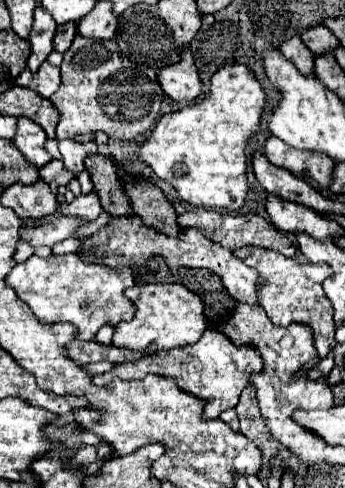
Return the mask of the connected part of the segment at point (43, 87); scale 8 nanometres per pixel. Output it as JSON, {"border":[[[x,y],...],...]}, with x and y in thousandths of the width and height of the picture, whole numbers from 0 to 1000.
{"border":[[[128,127],[116,135],[110,148],[87,148],[81,139],[52,156],[46,164],[52,176],[70,176],[70,180],[87,180],[99,184],[104,193],[116,193],[122,201],[145,201],[168,176],[174,176],[174,139]]]}

